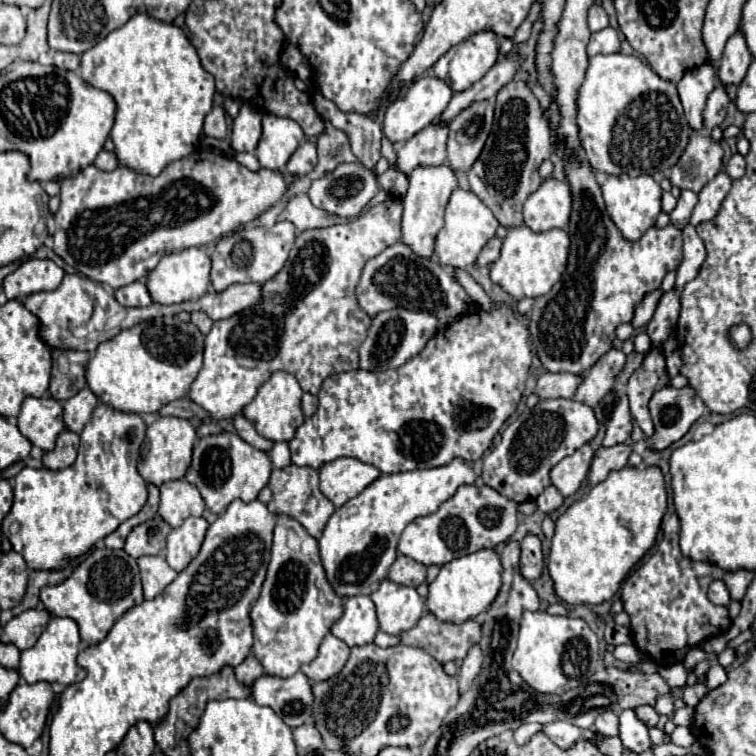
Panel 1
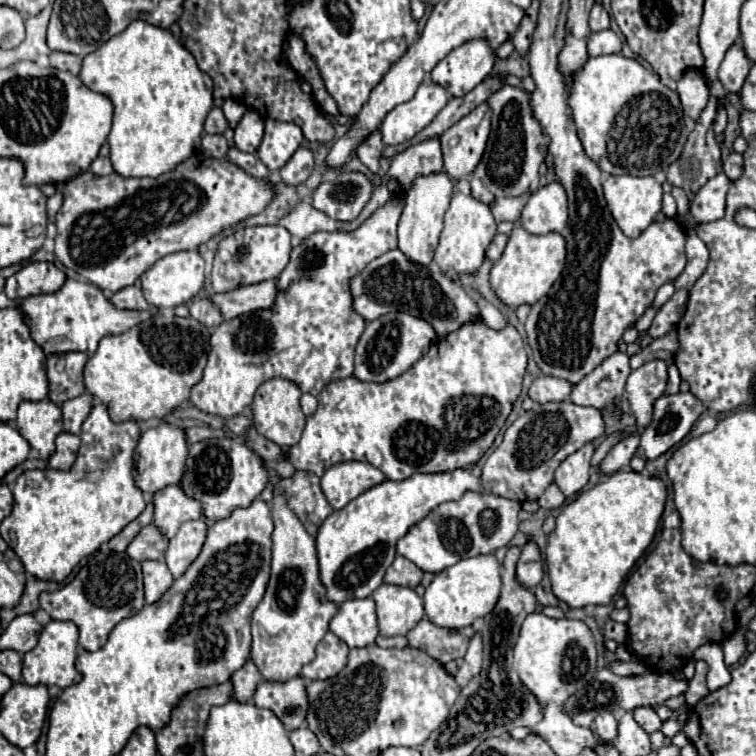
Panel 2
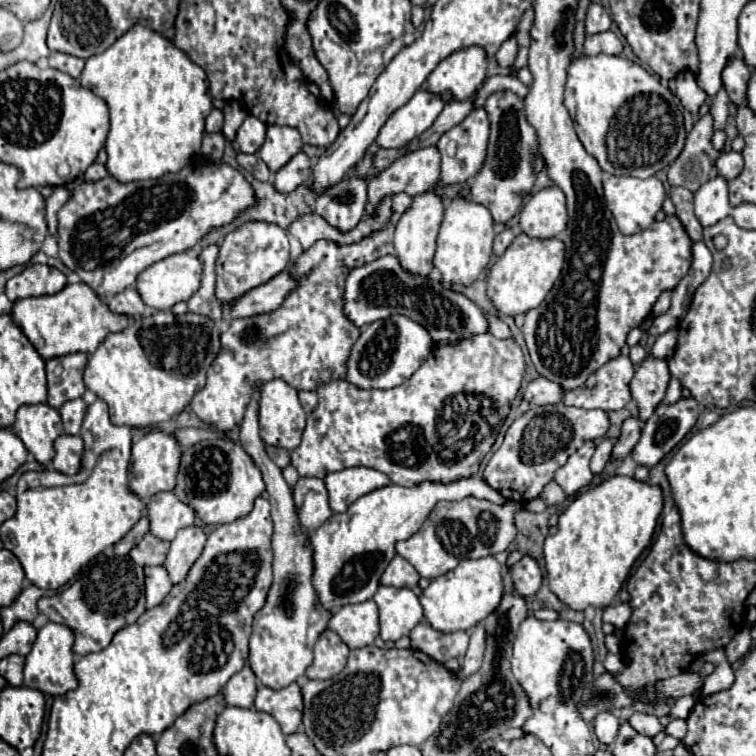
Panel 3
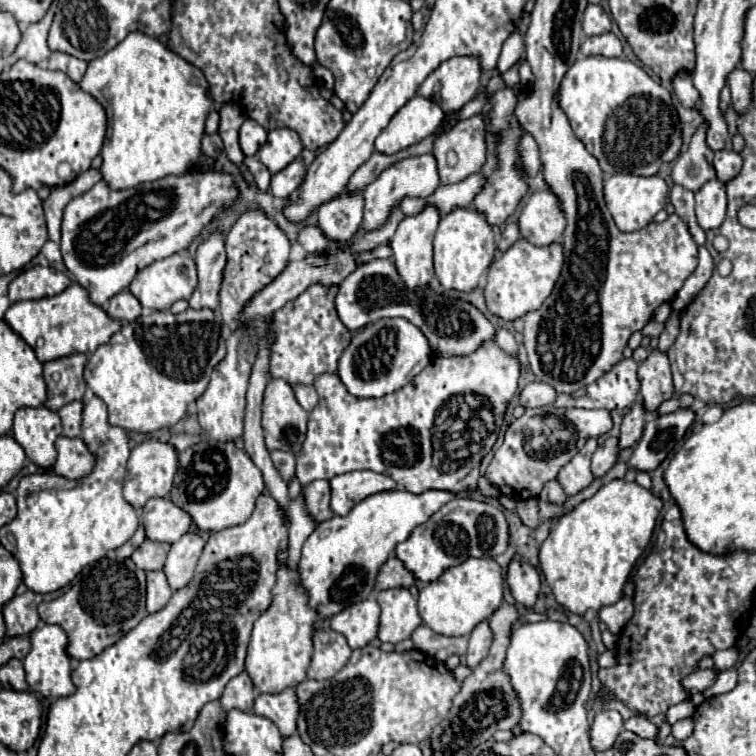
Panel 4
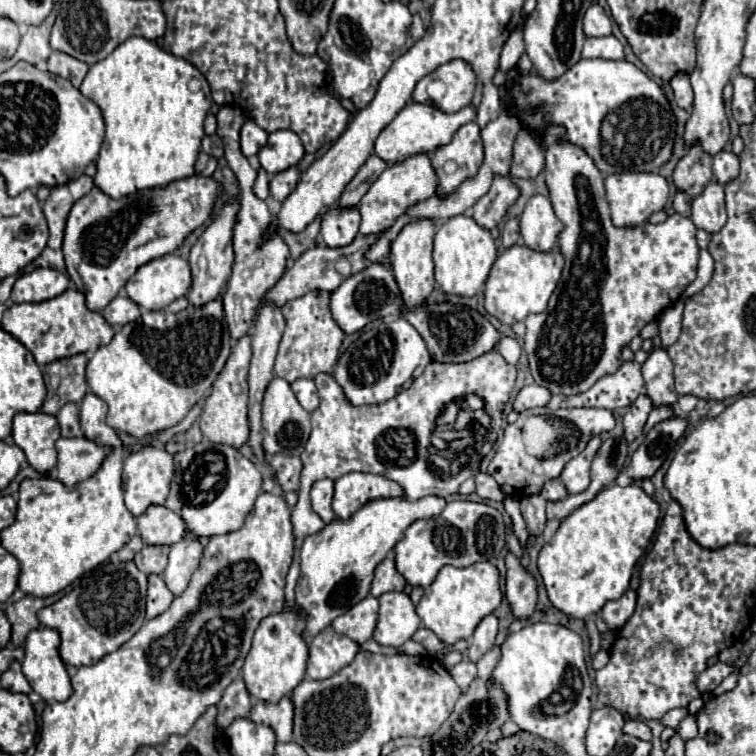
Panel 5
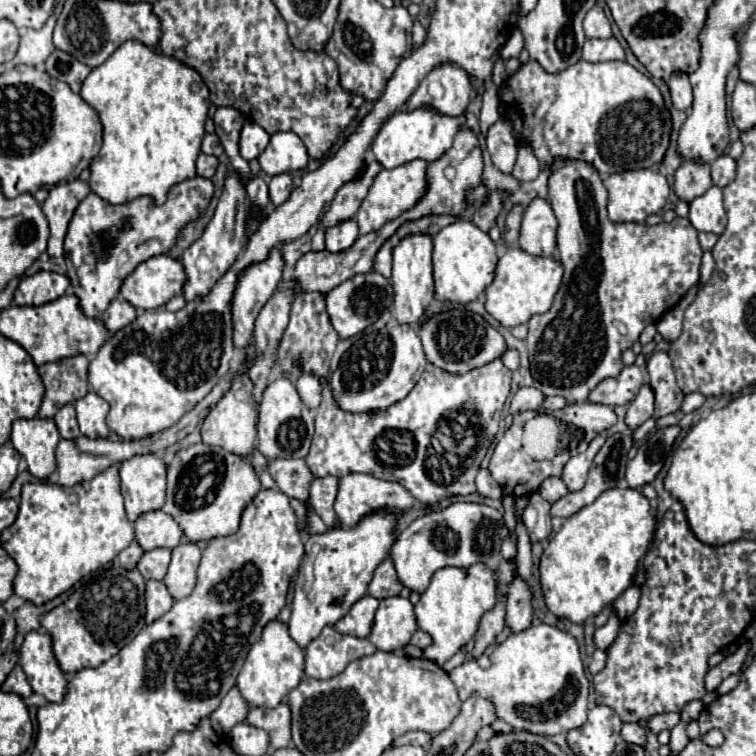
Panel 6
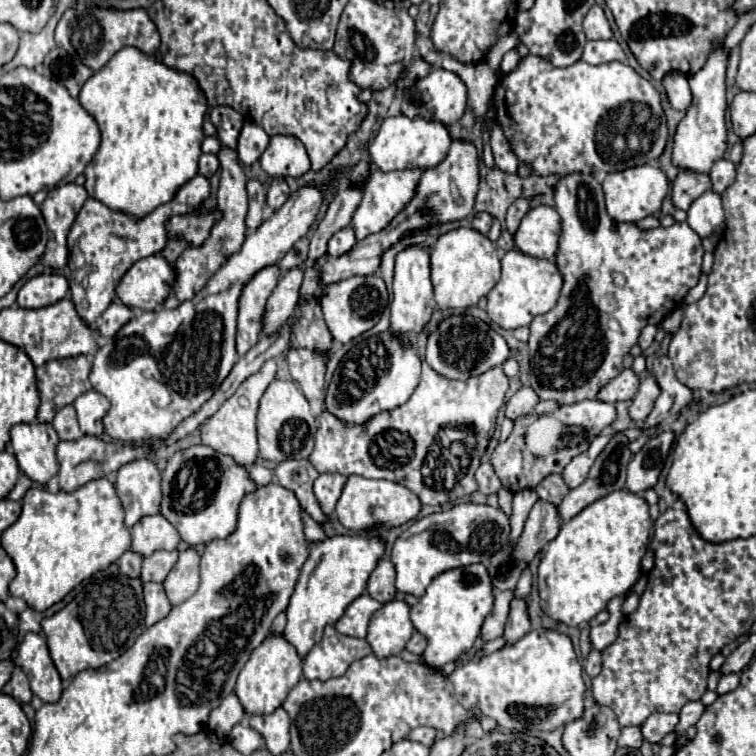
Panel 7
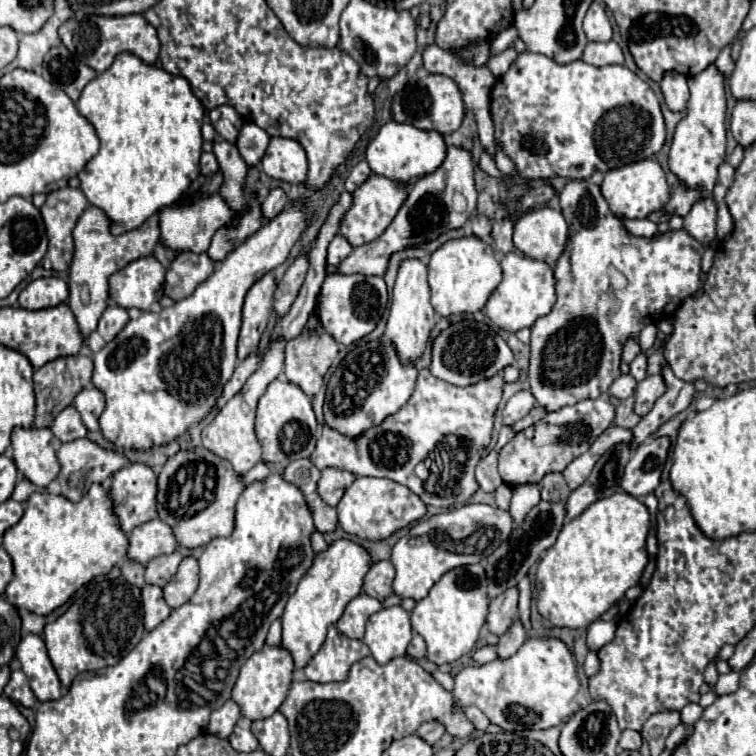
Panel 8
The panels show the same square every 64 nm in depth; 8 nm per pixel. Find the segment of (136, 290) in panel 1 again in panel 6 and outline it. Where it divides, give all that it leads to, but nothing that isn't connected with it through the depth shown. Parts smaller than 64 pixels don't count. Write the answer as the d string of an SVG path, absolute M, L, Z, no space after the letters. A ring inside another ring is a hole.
M116 298L108 306L108 310L100 316L100 322L108 328L110 334L114 334L120 328L124 328L126 324L130 324L134 318L136 318L136 308L130 302L126 302L122 298Z

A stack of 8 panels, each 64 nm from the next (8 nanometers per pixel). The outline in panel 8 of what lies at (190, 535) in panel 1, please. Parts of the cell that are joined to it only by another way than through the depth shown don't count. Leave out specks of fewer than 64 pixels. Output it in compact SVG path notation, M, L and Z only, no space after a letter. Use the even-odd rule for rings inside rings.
M190 556L190 558L182 560L174 580L170 580L170 584L166 584L164 600L170 608L178 608L178 606L186 604L186 600L190 600L190 596L196 592L196 588L198 588L198 560Z

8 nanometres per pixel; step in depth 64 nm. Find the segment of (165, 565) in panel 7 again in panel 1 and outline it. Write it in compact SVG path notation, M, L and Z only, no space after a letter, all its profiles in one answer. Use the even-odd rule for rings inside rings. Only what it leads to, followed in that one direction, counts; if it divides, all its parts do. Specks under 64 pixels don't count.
M154 516L152 520L136 526L130 532L124 550L132 558L158 556L158 554L162 554L166 550L168 534L170 534L170 526L160 516Z

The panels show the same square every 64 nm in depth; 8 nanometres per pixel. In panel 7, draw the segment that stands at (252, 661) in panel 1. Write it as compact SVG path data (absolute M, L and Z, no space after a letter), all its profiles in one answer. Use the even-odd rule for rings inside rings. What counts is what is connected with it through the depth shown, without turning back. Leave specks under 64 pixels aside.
M230 694L224 698L224 702L214 712L210 712L208 728L218 738L226 738L230 734L230 730L234 728L234 724L238 724L242 718L244 718L244 708L238 702L238 698L234 694Z

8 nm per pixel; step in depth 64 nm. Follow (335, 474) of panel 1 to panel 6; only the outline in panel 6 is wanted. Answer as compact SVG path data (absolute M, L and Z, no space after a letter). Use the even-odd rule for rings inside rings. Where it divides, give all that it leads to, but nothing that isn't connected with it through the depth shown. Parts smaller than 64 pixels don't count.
M350 474L350 476L340 478L340 490L336 496L334 510L344 528L354 528L364 516L378 512L378 510L406 514L414 508L414 502L416 502L416 498L398 482L386 482L386 480L378 480L374 476L366 476L366 474Z

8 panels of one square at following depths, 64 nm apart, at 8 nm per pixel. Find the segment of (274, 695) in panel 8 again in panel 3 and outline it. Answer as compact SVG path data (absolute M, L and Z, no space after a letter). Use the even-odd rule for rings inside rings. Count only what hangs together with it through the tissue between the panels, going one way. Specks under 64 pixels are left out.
M262 384L254 386L250 404L246 408L246 416L240 424L240 442L242 442L242 448L252 456L254 464L260 468L264 482L266 482L266 492L270 494L272 520L274 520L274 536L272 536L274 582L268 592L268 600L264 608L254 616L248 664L252 672L256 674L256 680L260 686L286 688L288 684L302 678L306 668L312 664L312 648L320 632L326 628L332 614L326 612L320 604L316 604L314 588L310 584L310 572L312 572L310 548L306 548L306 536L302 534L302 526L296 516L292 490L288 488L282 476L282 470L268 458L266 446L260 438L260 424L258 424L260 388Z

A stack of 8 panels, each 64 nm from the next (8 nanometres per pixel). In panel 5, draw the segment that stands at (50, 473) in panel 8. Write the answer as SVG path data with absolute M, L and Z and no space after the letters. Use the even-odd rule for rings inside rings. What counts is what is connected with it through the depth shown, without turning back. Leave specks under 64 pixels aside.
M44 412L18 414L14 416L12 440L24 450L28 464L42 476L46 476L56 466L56 440L60 438L60 428L54 416Z

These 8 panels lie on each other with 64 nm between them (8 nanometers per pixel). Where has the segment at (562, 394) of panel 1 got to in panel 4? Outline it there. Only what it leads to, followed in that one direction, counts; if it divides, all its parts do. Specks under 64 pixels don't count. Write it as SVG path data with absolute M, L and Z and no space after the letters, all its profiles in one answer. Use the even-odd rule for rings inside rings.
M532 382L520 392L518 404L524 408L538 408L538 406L552 404L554 398L556 398L554 388L550 388L548 384L542 384L542 382Z

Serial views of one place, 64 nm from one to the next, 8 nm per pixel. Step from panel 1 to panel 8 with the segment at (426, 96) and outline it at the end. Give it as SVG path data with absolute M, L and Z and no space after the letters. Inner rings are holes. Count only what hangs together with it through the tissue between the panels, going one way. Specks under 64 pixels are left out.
M390 120L380 128L376 138L366 148L366 160L370 170L378 176L396 180L400 184L410 184L422 176L432 174L446 158L446 144L438 132L422 132L410 124L398 124Z

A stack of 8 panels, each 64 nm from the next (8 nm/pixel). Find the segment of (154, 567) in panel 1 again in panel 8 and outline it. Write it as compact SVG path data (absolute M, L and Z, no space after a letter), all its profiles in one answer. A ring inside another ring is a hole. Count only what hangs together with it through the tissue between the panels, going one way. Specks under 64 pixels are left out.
M146 586L142 590L142 606L144 606L144 630L146 632L152 632L172 612L170 606L162 598L162 588L158 586Z

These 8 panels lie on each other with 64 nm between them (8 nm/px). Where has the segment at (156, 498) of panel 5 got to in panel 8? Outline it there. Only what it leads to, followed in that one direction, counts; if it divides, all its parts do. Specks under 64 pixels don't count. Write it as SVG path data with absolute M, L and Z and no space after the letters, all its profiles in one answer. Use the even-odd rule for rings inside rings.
M144 464L120 468L108 488L120 528L130 534L136 526L156 518L156 474Z

